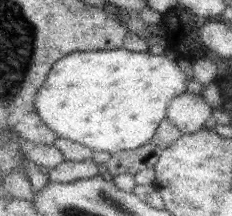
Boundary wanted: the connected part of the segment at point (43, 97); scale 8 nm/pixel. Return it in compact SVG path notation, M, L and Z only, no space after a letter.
M123 47L115 50L97 50L97 51L83 51L73 52L59 58L55 61L55 64L49 69L47 76L43 80L43 84L39 86L37 94L35 94L35 100L33 100L33 106L37 115L43 124L49 130L52 130L57 137L64 138L77 144L86 146L92 151L116 153L117 151L124 152L125 150L134 149L138 146L143 146L152 136L155 134L158 124L166 118L166 106L173 96L179 96L186 92L185 85L187 79L185 74L177 67L175 61L173 61L169 55L151 55L148 51L145 52L131 52Z

